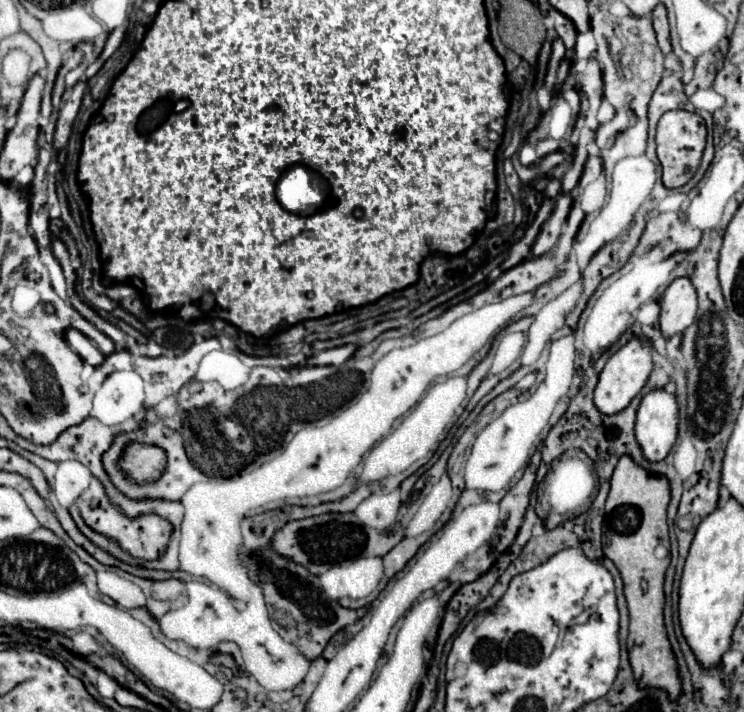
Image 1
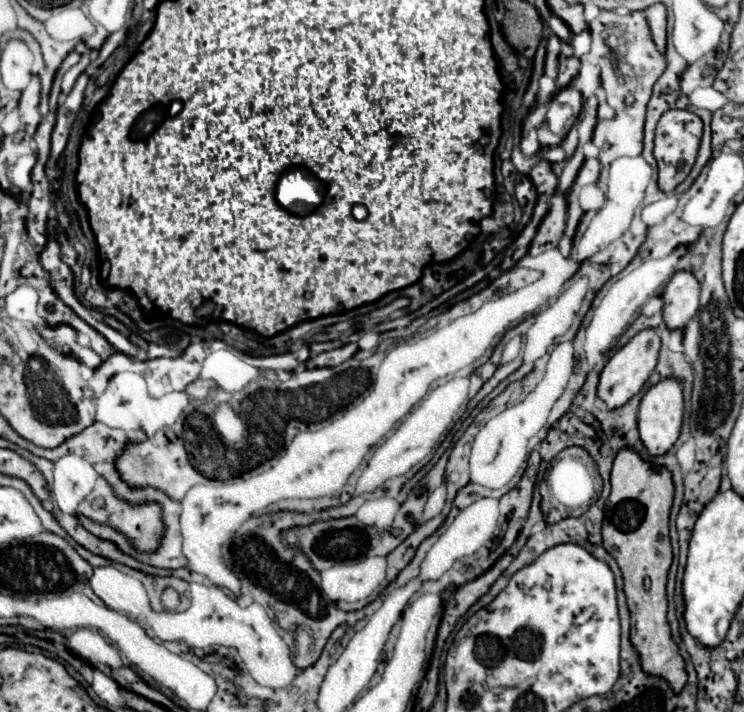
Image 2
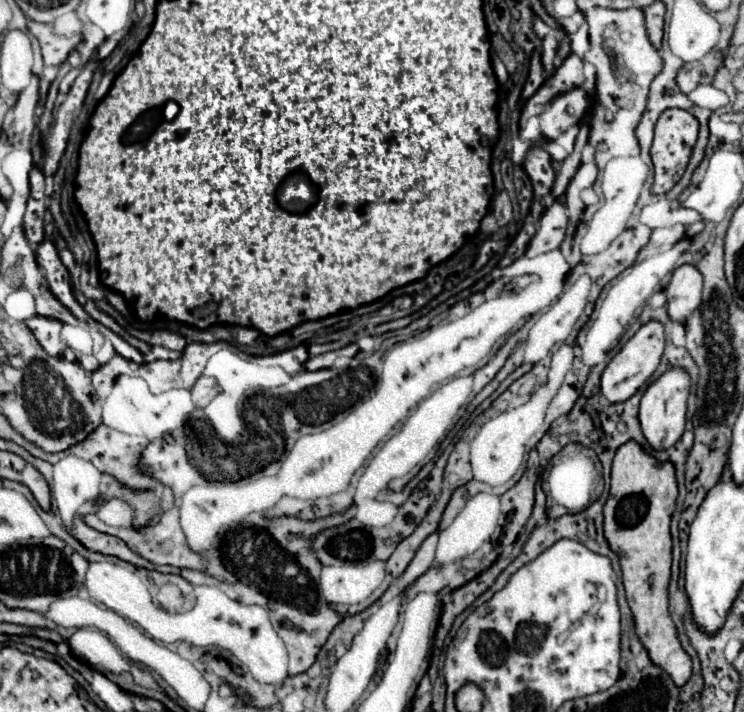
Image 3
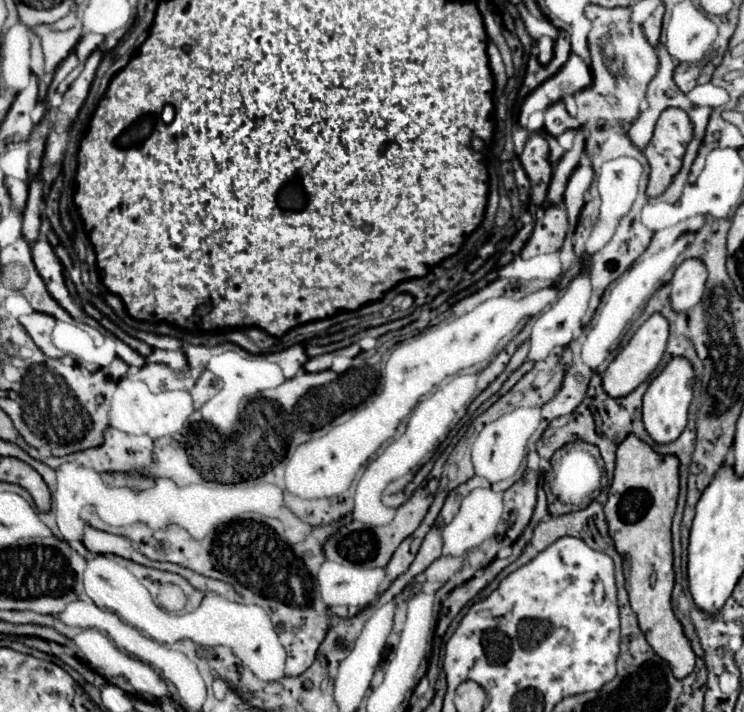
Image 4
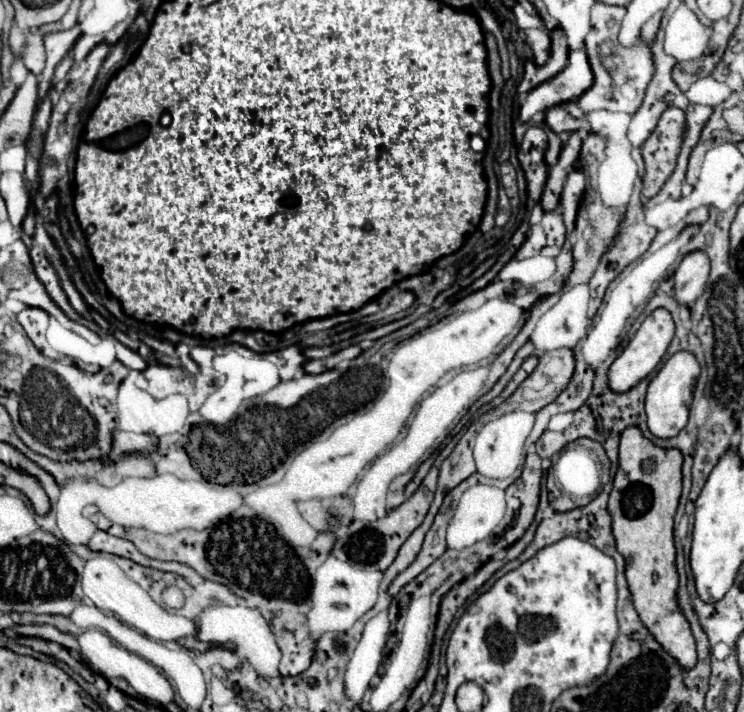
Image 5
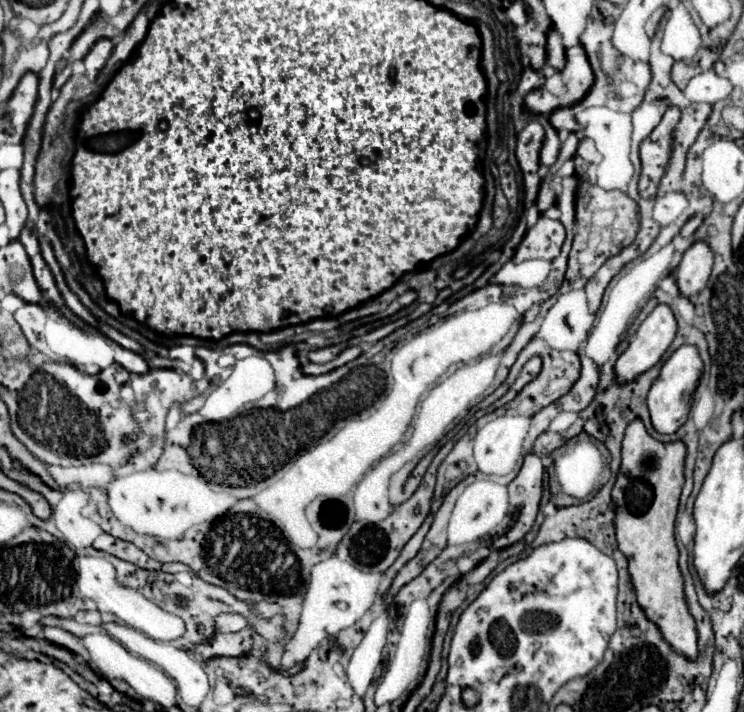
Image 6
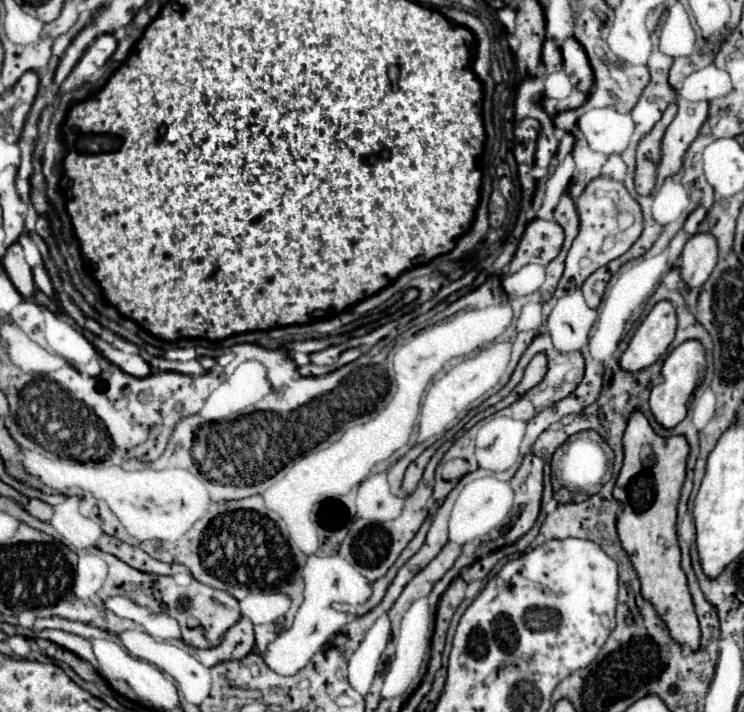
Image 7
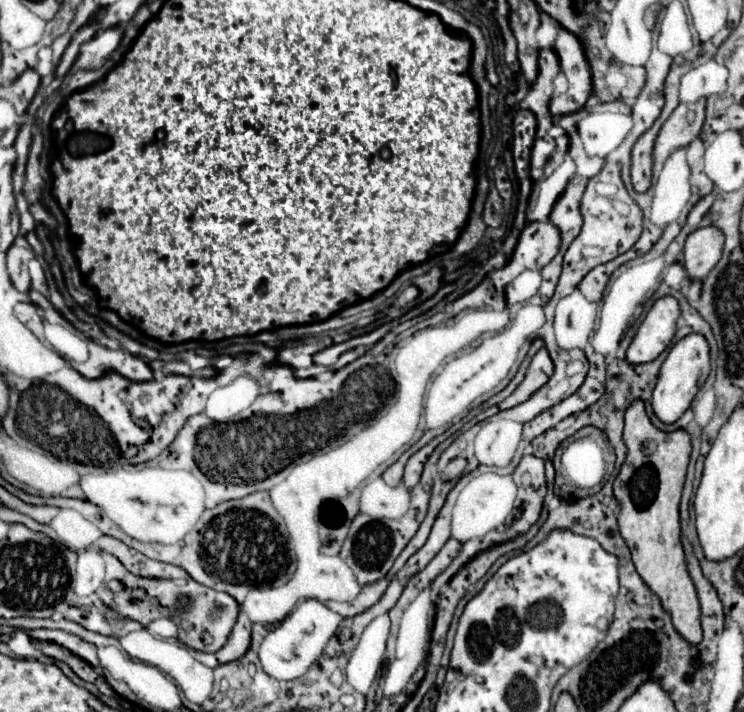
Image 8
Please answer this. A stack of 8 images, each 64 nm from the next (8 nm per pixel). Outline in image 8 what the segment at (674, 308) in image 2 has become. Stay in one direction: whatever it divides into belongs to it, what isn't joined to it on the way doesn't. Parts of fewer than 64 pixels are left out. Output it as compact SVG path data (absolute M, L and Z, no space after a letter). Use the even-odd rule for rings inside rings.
M698 228L694 230L684 244L684 268L688 276L696 282L702 282L710 270L718 264L722 256L724 236L716 228Z

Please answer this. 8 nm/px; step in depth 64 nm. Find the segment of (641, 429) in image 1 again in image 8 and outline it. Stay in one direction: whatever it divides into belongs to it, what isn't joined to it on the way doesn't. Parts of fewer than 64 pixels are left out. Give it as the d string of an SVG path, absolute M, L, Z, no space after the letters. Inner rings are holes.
M690 334L682 340L678 340L678 344L674 344L672 350L668 352L668 356L666 356L666 360L660 368L658 384L652 392L652 410L654 410L654 414L664 424L676 422L690 408L692 398L702 388L708 374L710 374L710 348L708 348L708 342L700 334Z

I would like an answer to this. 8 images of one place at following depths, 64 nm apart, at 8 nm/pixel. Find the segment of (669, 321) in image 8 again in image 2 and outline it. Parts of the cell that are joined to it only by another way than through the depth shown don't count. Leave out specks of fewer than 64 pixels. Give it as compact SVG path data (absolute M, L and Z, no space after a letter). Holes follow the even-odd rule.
M644 330L644 332L638 332L626 346L622 346L610 360L608 364L604 366L602 374L600 374L600 384L598 384L598 392L596 396L610 408L620 408L624 406L632 396L636 396L642 386L646 384L648 376L652 374L656 362L658 362L658 350L660 350L660 338L656 336L656 332L650 330Z

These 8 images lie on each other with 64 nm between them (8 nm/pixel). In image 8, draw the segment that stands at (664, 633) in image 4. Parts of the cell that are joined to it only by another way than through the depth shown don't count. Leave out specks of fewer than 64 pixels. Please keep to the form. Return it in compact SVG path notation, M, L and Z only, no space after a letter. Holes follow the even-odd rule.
M636 400L636 404L632 404L632 408L626 412L624 444L628 454L618 478L614 480L614 498L620 504L620 536L632 552L632 562L638 574L660 598L662 608L670 614L674 630L696 646L702 640L700 602L686 570L678 516L686 466L690 458L690 436L684 430L676 430L672 434L660 432L648 420L642 400Z

